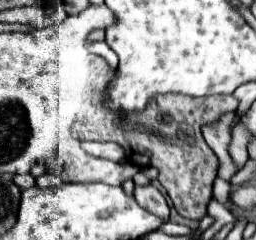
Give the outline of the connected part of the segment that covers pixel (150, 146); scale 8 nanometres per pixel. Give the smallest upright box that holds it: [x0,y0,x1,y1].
[43,35,239,219]

